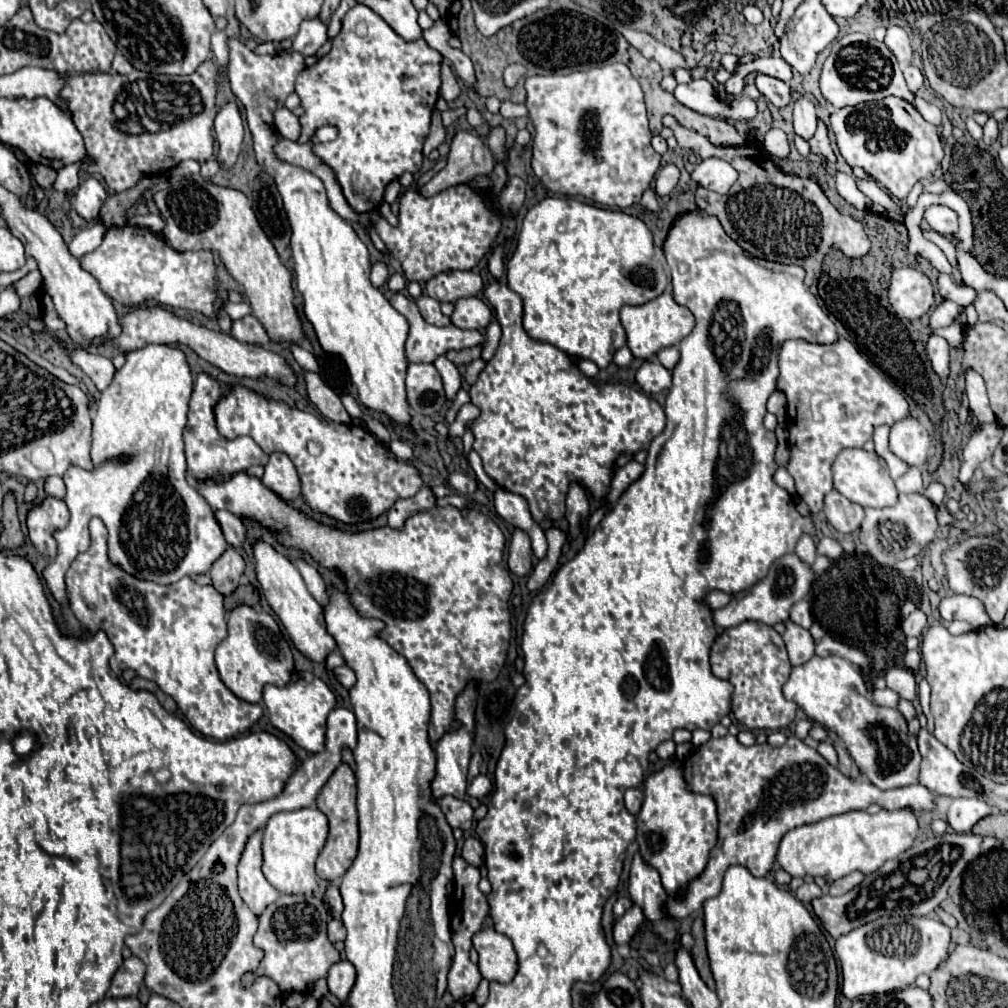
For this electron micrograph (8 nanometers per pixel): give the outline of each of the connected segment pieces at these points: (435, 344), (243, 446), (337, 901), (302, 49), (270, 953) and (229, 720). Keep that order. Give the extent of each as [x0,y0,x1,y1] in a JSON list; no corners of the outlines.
[[390,293,482,363],[184,373,268,479],[326,885,342,913],[292,17,328,55],[254,895,340,991],[66,517,262,741]]

